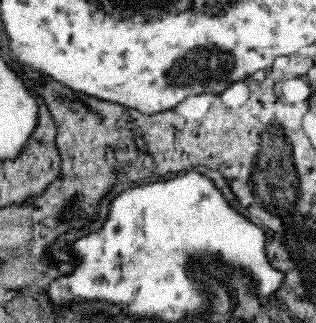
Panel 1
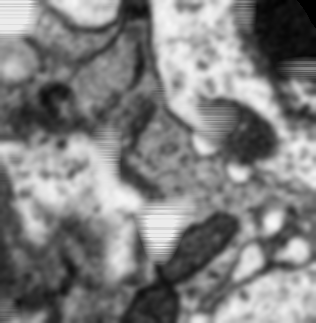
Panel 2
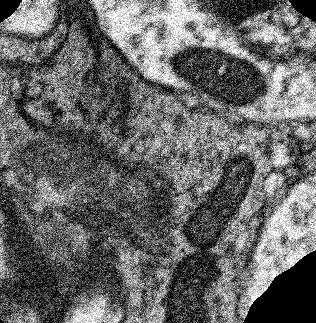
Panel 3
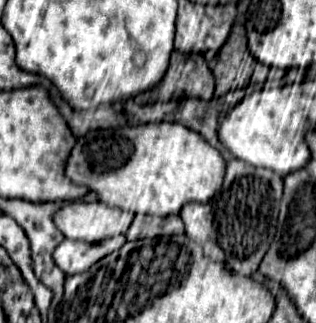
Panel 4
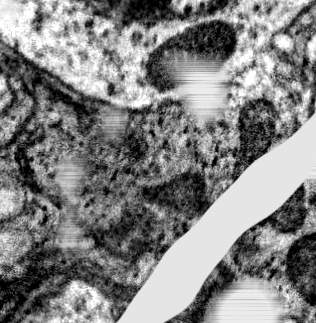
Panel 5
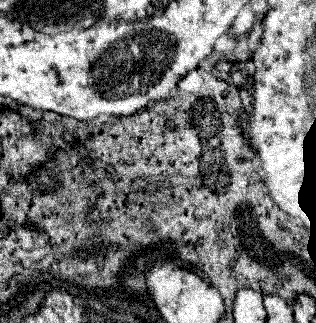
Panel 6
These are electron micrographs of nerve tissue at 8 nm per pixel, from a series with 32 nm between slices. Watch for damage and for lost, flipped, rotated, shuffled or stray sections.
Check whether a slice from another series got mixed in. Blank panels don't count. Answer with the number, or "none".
4

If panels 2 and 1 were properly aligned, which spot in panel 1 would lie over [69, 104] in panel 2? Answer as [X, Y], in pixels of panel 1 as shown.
[89, 202]

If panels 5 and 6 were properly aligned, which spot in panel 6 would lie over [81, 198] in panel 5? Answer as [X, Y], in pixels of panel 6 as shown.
[46, 216]

